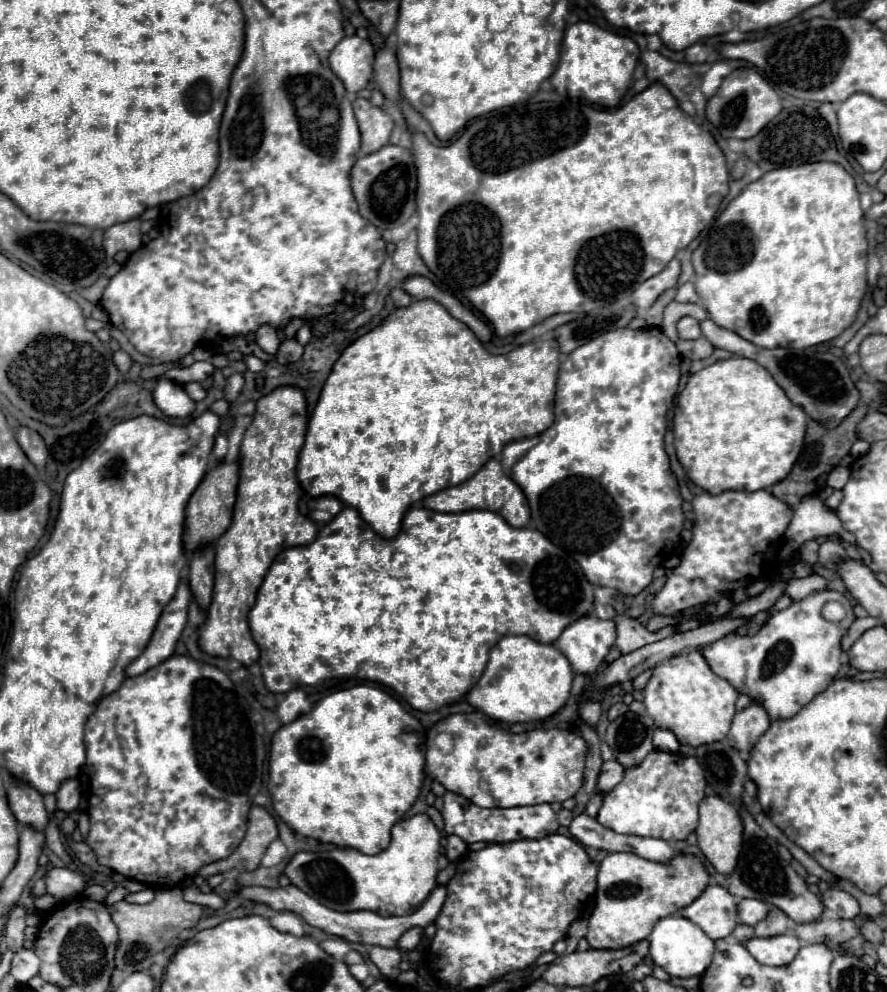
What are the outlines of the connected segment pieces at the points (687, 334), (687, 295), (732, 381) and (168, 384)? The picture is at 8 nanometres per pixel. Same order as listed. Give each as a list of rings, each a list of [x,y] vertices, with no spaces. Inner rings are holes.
[[[682,317],[678,321],[678,335],[680,339],[698,339],[702,335],[698,321],[692,317]]]
[[[684,283],[676,289],[676,301],[678,303],[698,303],[698,295],[694,289],[694,283]]]
[[[732,357],[716,361],[710,367],[692,373],[686,387],[678,395],[674,413],[674,447],[678,461],[686,469],[690,481],[710,495],[734,491],[758,491],[782,481],[796,463],[804,445],[808,415],[794,405],[784,389],[752,359]]]
[[[160,377],[154,383],[152,397],[154,397],[154,403],[158,405],[158,409],[166,417],[178,417],[178,419],[190,417],[196,407],[196,403],[190,399],[190,395],[184,391],[184,387],[166,377]]]

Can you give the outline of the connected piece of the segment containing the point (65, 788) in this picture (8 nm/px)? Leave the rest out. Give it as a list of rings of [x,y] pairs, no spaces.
[[[66,779],[60,789],[56,791],[56,799],[58,799],[58,809],[60,811],[74,811],[80,803],[80,781],[78,779]]]

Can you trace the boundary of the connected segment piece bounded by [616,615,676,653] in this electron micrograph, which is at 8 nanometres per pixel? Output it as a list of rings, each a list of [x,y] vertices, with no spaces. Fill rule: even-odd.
[[[618,615],[616,617],[616,633],[618,633],[616,647],[622,653],[632,653],[632,651],[636,651],[636,649],[640,649],[640,647],[644,647],[648,643],[656,643],[660,639],[666,639],[666,637],[674,635],[676,633],[676,625],[666,625],[660,631],[652,633],[638,619],[630,619],[630,617]]]

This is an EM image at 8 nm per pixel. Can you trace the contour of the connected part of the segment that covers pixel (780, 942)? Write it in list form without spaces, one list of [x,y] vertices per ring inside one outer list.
[[[778,935],[778,937],[768,937],[768,939],[754,937],[746,941],[744,947],[758,963],[778,967],[778,965],[788,965],[790,961],[794,961],[802,943],[794,935]]]

